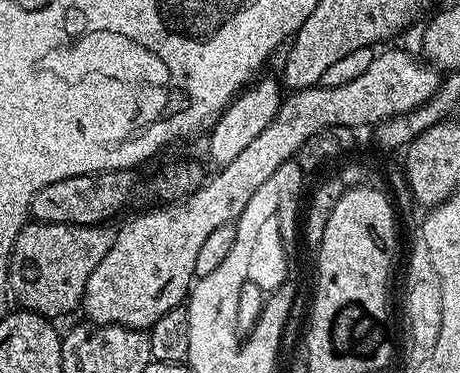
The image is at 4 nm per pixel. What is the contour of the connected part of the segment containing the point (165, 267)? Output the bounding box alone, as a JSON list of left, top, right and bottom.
[80,49,443,331]

